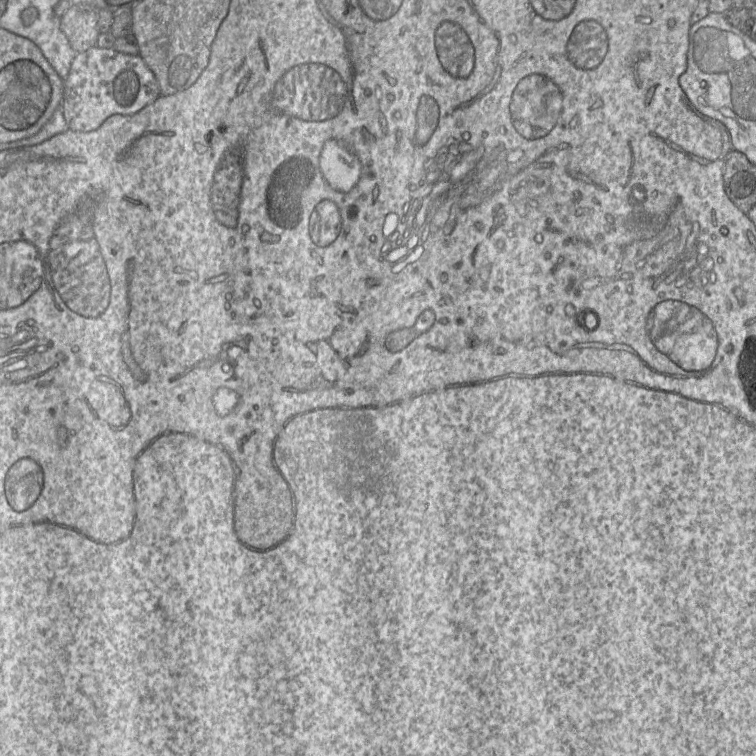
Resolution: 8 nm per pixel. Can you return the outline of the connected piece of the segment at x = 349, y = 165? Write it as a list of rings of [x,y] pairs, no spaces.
[[[328,140],[324,144],[319,166],[325,181],[338,192],[352,190],[361,175],[358,157],[336,140]]]

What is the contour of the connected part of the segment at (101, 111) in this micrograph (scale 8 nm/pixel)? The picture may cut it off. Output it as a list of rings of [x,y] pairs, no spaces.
[[[94,46],[77,53],[63,81],[62,108],[66,124],[73,131],[95,130],[108,117],[134,114],[161,95],[154,73],[140,55],[124,54],[113,48]]]

